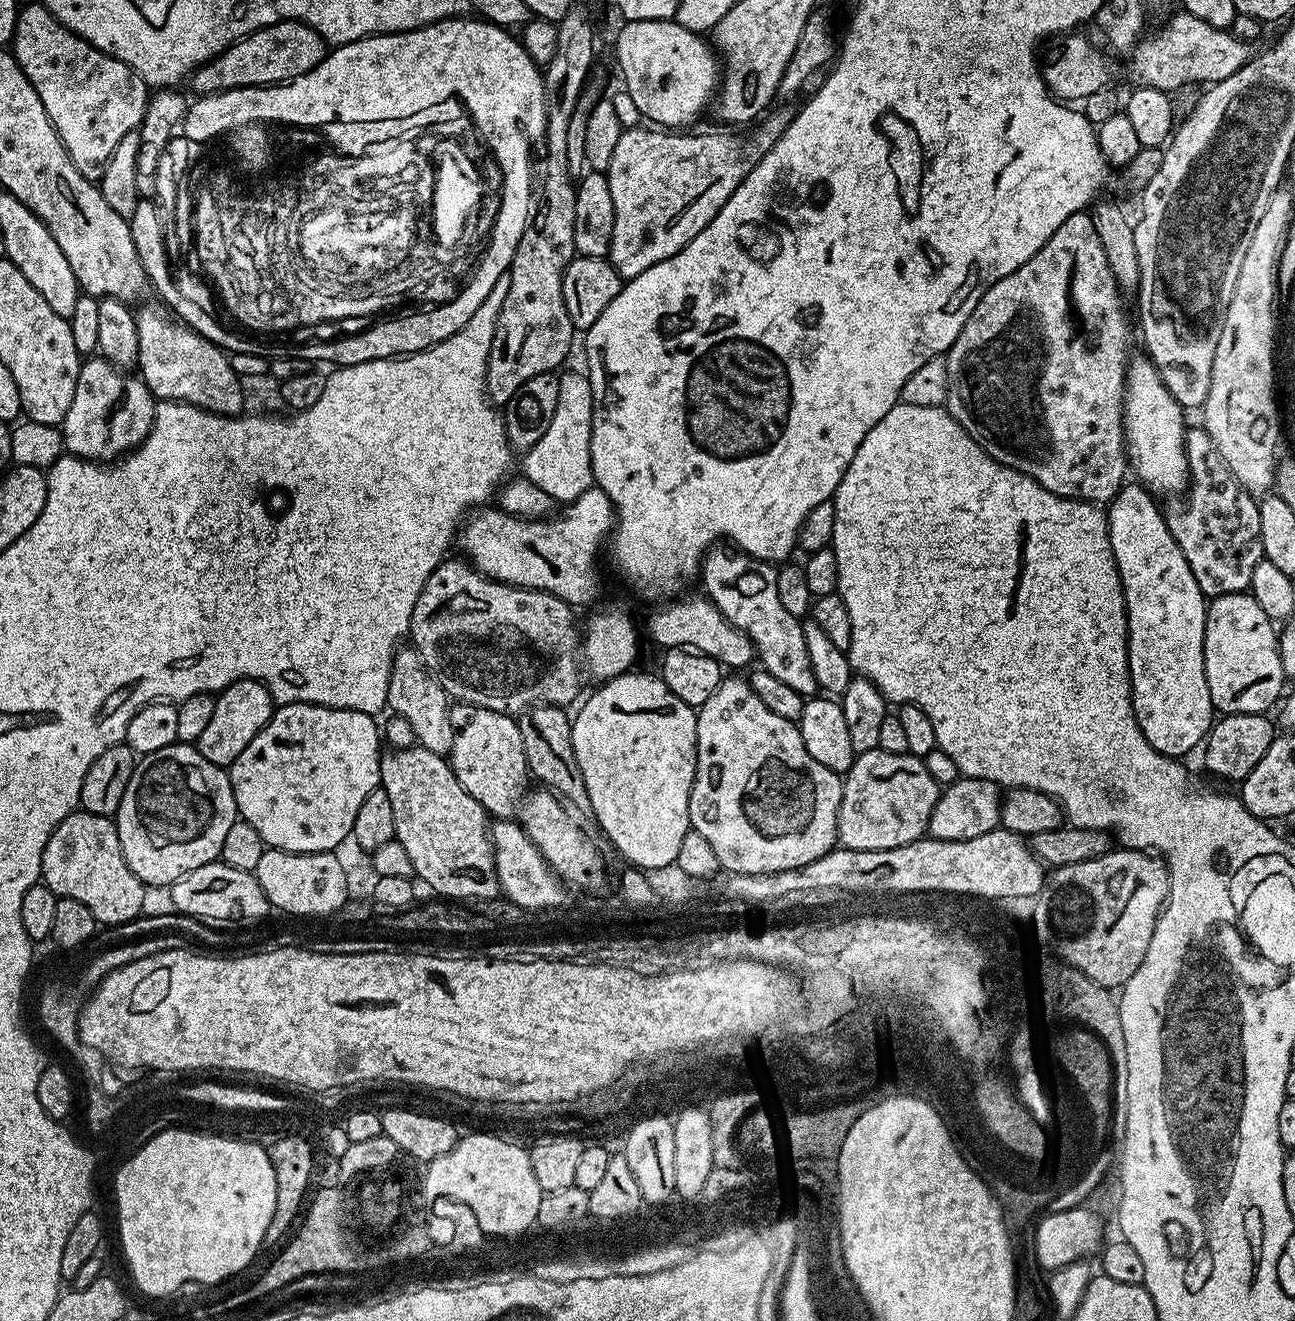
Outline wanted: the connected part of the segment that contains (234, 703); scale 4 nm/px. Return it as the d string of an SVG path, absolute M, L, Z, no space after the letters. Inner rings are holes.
M238 679L217 697L214 715L210 718L210 724L202 730L202 737L197 740L196 747L208 762L223 768L231 767L242 750L268 724L275 709L275 703L263 681Z

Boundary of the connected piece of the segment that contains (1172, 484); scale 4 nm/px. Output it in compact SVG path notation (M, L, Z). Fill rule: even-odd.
M1133 355L1128 361L1128 374L1124 390L1124 447L1128 458L1128 466L1133 476L1145 488L1153 493L1180 492L1183 493L1190 483L1188 475L1188 452L1184 448L1186 409L1170 394L1170 390L1162 382L1160 371L1148 359L1147 355Z

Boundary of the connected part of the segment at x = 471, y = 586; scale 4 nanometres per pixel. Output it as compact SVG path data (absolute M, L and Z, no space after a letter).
M445 558L430 574L430 578L426 578L426 586L422 586L422 594L418 594L418 602L414 602L414 610L408 623L408 636L410 641L412 640L411 647L416 650L440 687L445 689L453 701L482 706L486 710L495 712L504 712L513 718L541 704L568 706L568 703L580 692L580 680L576 675L582 672L581 665L578 663L578 624L576 628L576 616L572 613L575 612L573 605L567 604L562 598L549 592L540 592L537 588L518 588L515 584L501 584L500 581L491 580L489 576L473 568L467 559L452 559Z

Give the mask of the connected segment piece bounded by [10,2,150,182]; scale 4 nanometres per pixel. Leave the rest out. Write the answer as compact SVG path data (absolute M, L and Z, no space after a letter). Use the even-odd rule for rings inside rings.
M40 2L28 4L25 8L23 5L17 11L16 29L10 41L10 51L22 74L26 74L30 86L34 86L38 98L42 98L42 106L76 168L86 179L99 181L100 175L104 173L105 162L110 158L110 154L114 154L114 146L118 146L118 142L122 142L126 134L139 129L150 95L148 83L121 60L98 51L81 36L75 36Z

